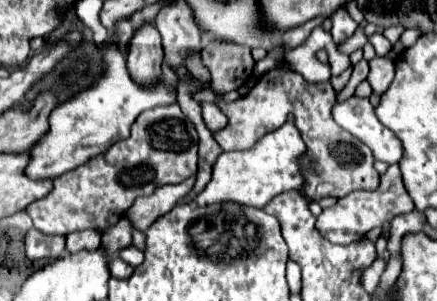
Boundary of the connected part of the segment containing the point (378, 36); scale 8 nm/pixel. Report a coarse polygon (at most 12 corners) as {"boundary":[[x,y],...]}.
{"boundary":[[374,33],[368,41],[376,55],[388,55],[390,41],[382,33]]}

